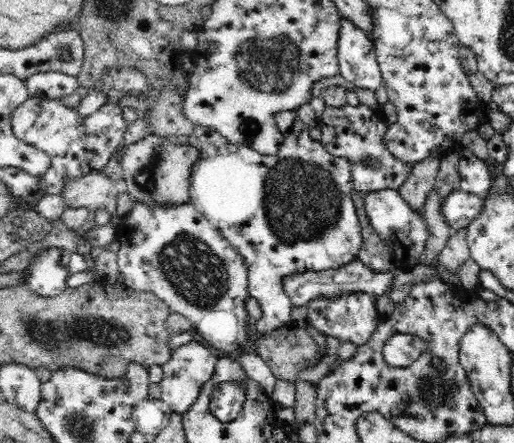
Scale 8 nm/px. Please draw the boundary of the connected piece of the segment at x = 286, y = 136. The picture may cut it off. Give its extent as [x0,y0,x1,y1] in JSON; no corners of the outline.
[185,112,363,335]

